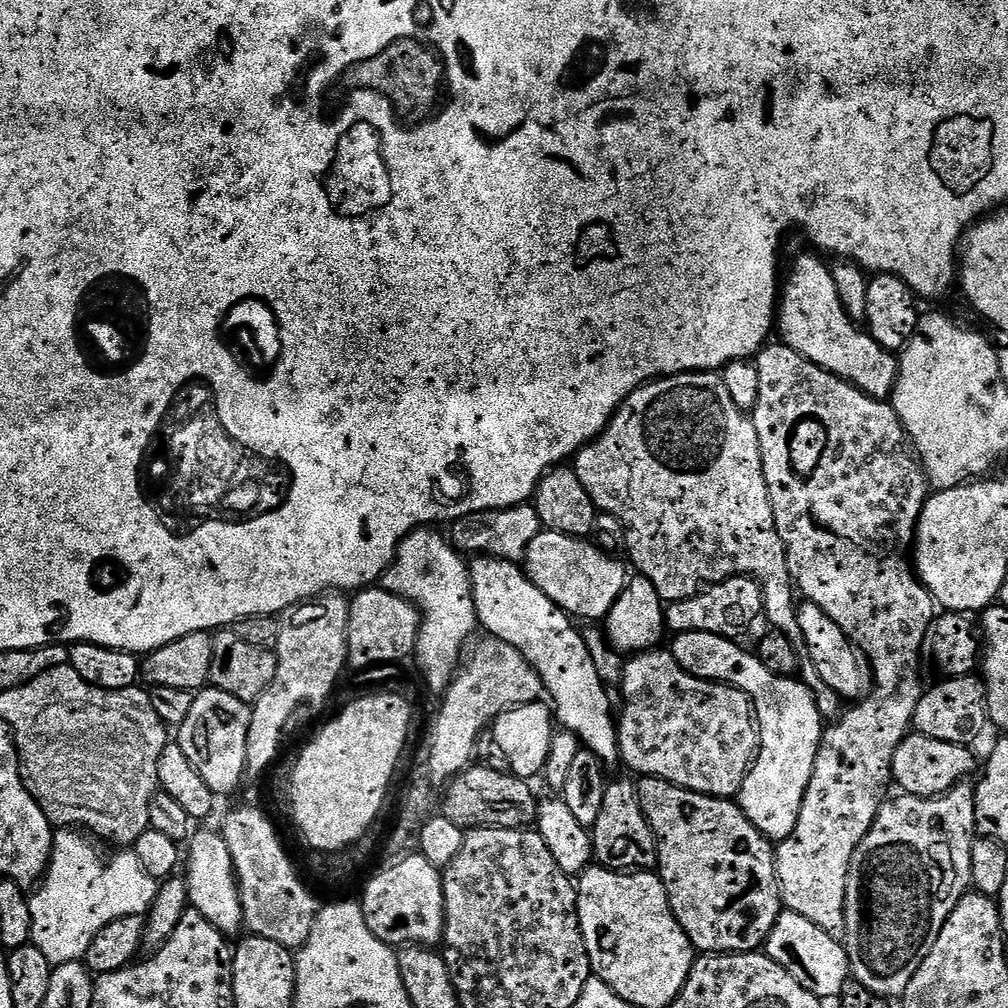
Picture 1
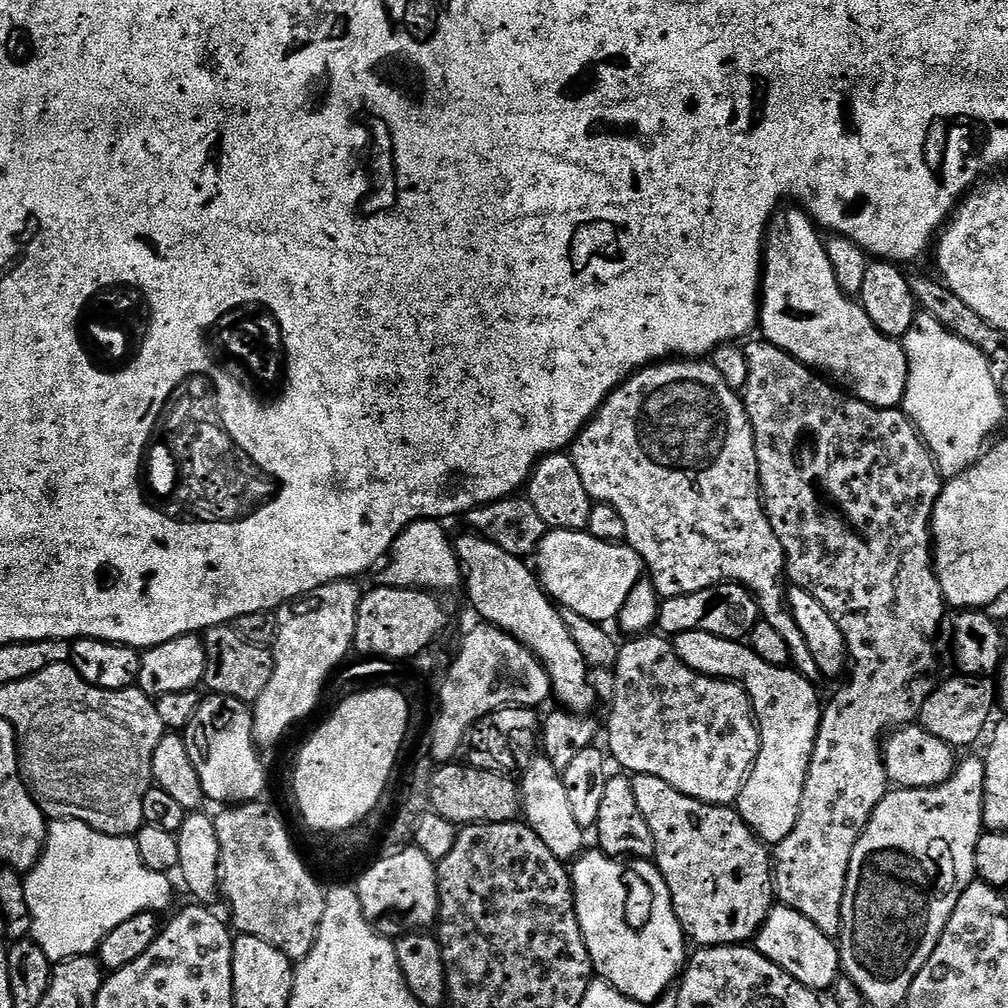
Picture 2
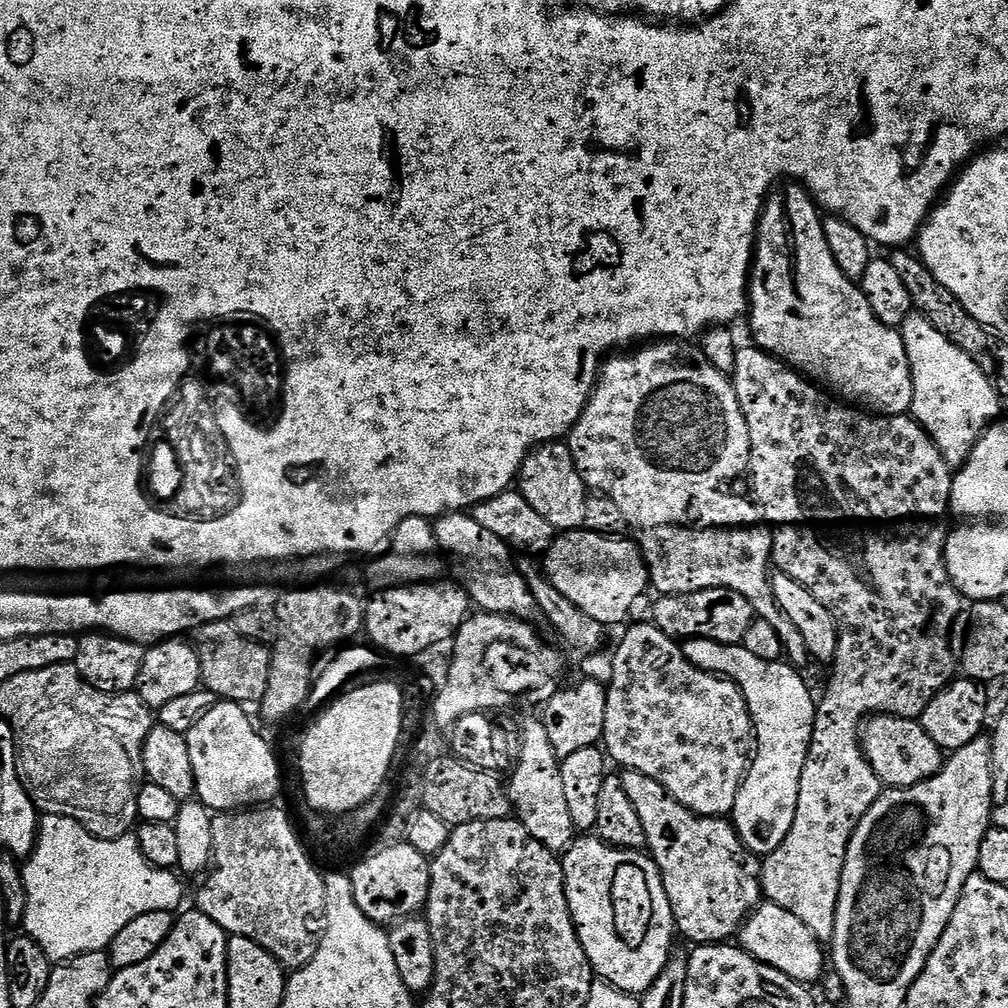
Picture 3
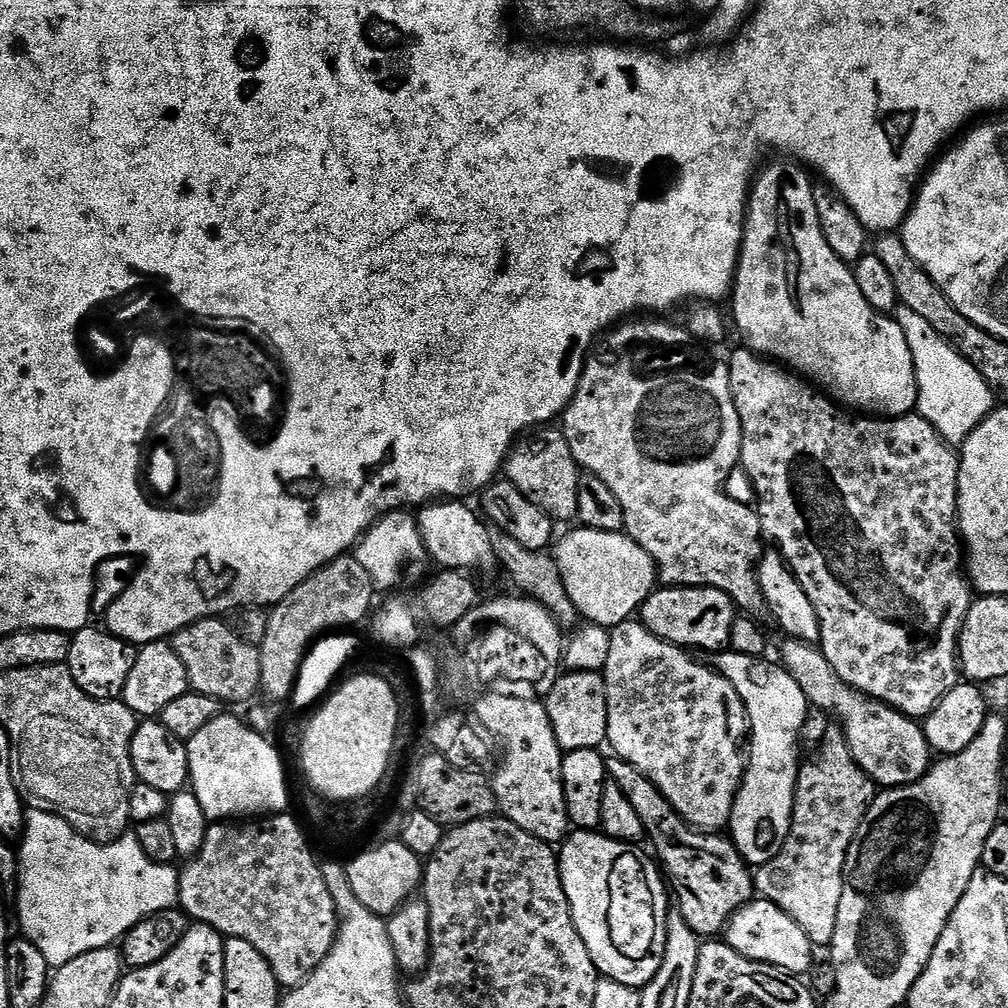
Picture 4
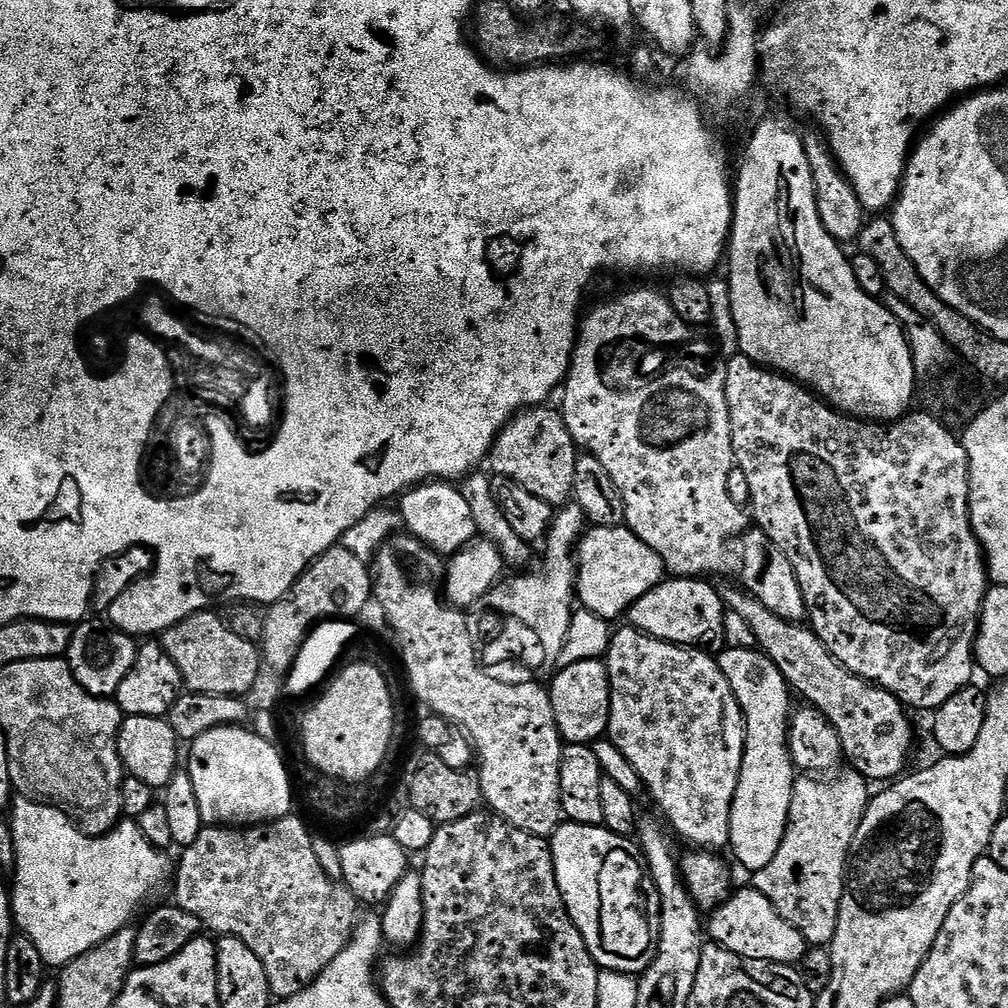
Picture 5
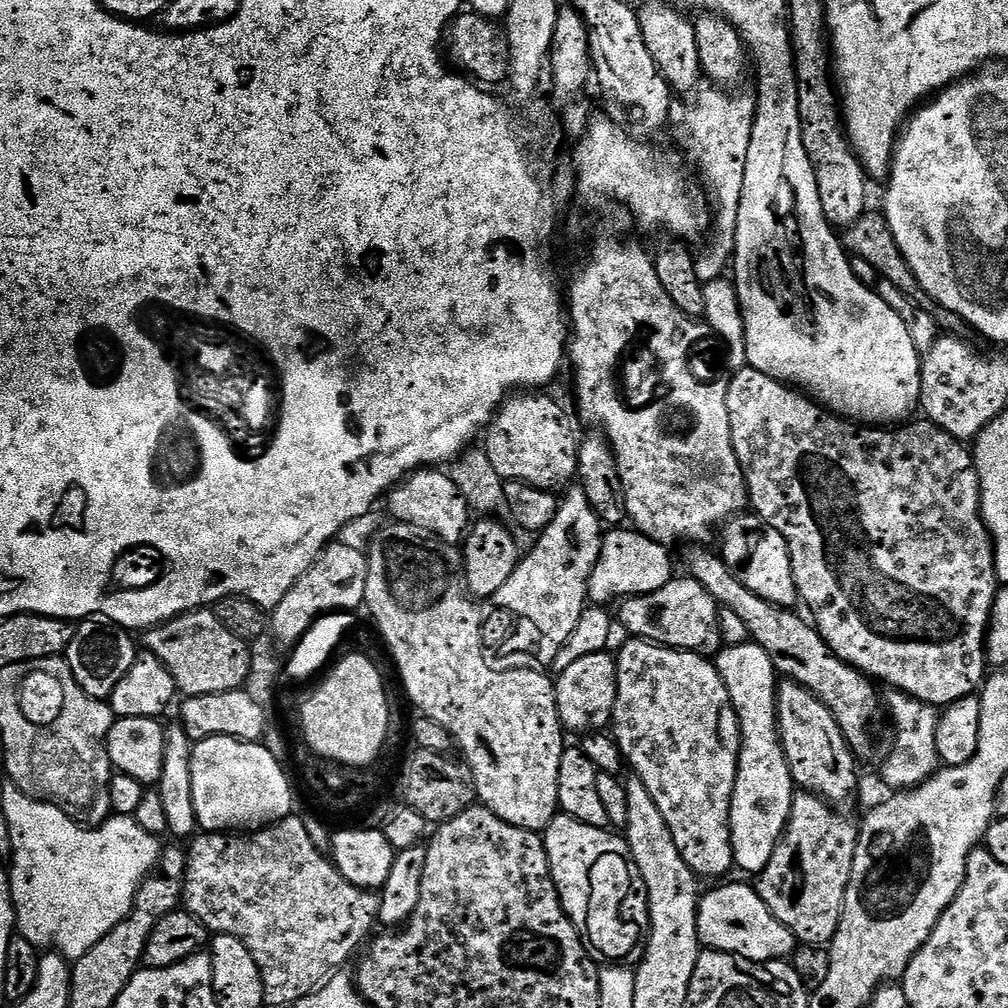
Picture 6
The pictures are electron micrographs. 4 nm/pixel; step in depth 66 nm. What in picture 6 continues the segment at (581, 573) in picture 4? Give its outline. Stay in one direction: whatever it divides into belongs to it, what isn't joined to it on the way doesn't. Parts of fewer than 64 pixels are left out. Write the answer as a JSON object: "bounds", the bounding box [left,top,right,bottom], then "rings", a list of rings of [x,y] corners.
{"bounds":[588,526,674,606],"rings":[[[620,526],[603,533],[600,541],[600,557],[588,579],[588,598],[593,605],[608,606],[611,600],[619,601],[629,596],[650,594],[662,590],[674,578],[672,556],[667,547],[641,532]]]}

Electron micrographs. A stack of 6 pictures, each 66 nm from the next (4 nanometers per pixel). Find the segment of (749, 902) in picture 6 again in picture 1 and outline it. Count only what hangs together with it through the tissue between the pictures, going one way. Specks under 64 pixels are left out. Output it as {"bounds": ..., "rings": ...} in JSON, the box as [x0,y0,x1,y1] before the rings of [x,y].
{"bounds":[766,910,850,997],"rings":[[[784,910],[781,911],[774,930],[768,935],[766,954],[815,996],[839,997],[843,993],[844,987],[850,983],[848,950],[843,943],[840,943],[841,941],[837,937],[814,926],[814,922],[810,922],[810,918],[802,918],[802,914]]]}

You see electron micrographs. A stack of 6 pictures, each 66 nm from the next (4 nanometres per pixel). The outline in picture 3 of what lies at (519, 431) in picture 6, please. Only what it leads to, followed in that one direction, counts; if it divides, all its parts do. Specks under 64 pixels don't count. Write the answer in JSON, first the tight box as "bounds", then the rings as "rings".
{"bounds":[518,442,590,533],"rings":[[[553,442],[533,448],[520,467],[518,491],[524,495],[526,502],[554,526],[557,533],[574,532],[584,528],[586,522],[586,502],[590,489],[585,484],[578,466],[574,466],[574,458],[570,454],[567,443]]]}

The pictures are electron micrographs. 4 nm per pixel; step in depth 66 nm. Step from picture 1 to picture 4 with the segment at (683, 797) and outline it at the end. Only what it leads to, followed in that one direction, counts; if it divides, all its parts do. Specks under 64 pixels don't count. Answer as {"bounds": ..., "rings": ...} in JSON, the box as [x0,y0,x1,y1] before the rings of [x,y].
{"bounds":[607,758,753,938],"rings":[[[615,758],[609,759],[607,765],[611,783],[616,784],[618,790],[622,790],[622,794],[626,794],[626,798],[630,798],[630,806],[634,806],[638,818],[642,818],[642,826],[647,839],[649,841],[652,839],[652,844],[656,847],[656,852],[654,851],[655,859],[670,885],[675,907],[680,916],[686,918],[686,926],[690,926],[690,930],[694,930],[696,935],[701,938],[715,937],[712,936],[715,932],[723,933],[726,928],[726,921],[743,904],[753,899],[753,869],[741,858],[740,851],[736,849],[735,844],[727,835],[694,830],[692,825],[684,823],[683,818],[672,809],[670,802],[666,802],[666,798],[654,786],[654,782],[650,782],[650,778],[646,778],[646,774],[642,774],[642,770],[634,770],[634,766],[630,766],[630,762]]]}

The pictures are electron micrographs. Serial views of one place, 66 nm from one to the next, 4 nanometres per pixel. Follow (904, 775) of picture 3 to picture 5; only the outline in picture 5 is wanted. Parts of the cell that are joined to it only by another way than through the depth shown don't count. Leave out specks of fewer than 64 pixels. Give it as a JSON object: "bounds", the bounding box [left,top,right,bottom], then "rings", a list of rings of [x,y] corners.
{"bounds":[719,587,912,782],"rings":[[[721,587],[719,594],[724,599],[725,609],[739,614],[750,625],[750,630],[754,630],[759,651],[771,658],[774,666],[778,666],[789,689],[799,699],[801,696],[805,705],[819,710],[830,726],[834,726],[843,759],[852,763],[849,764],[851,771],[869,782],[892,782],[907,769],[904,767],[912,752],[912,728],[908,725],[909,713],[897,696],[843,668],[828,653],[811,627],[770,614],[770,610],[749,596],[743,587]]]}

